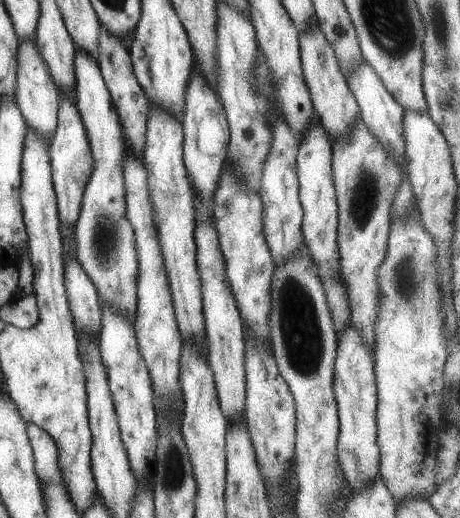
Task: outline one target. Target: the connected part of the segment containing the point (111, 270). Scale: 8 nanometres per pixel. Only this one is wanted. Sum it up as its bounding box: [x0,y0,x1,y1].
[73,49,138,323]

